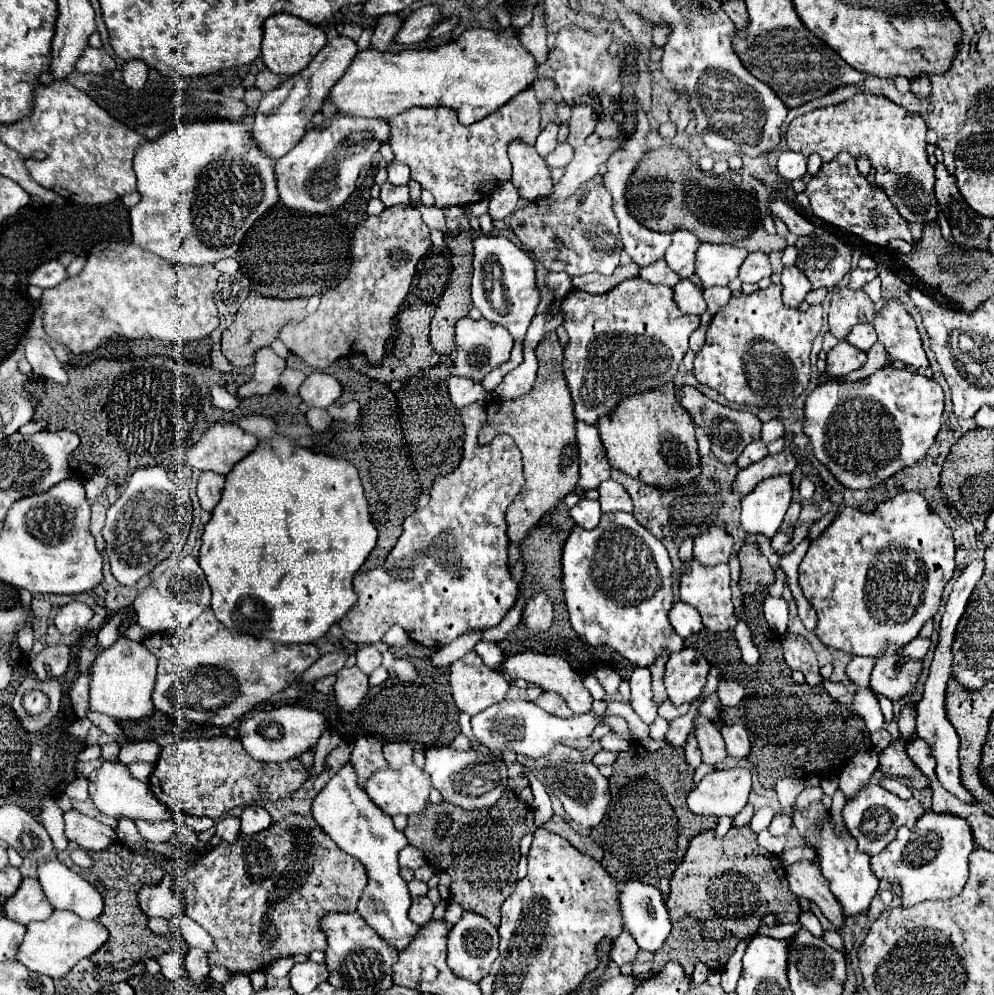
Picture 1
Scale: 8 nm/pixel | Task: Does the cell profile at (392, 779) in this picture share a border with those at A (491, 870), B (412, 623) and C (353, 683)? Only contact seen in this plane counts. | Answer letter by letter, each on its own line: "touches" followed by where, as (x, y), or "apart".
A: touches (420, 812)
B: apart
C: apart

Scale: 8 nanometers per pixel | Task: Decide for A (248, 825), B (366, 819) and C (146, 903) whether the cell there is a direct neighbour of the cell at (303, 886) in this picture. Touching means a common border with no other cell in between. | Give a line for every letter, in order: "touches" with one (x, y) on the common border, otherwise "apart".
A: touches (257, 832)
B: touches (347, 854)
C: touches (179, 896)

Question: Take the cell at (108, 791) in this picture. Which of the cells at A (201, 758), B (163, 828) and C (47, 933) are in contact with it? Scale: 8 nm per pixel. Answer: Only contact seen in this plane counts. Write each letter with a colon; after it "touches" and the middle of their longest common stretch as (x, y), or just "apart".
A: touches (163, 802)
B: touches (157, 820)
C: apart

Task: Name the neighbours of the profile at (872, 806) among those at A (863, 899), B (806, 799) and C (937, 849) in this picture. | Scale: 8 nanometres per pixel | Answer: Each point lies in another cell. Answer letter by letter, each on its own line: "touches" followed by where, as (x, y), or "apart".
A: touches (858, 846)
B: apart
C: touches (898, 830)

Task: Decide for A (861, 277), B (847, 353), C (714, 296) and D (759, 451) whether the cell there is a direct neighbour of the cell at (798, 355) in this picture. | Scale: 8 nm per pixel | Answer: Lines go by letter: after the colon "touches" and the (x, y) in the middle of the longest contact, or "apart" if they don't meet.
A: apart
B: apart
C: touches (723, 306)
D: apart

